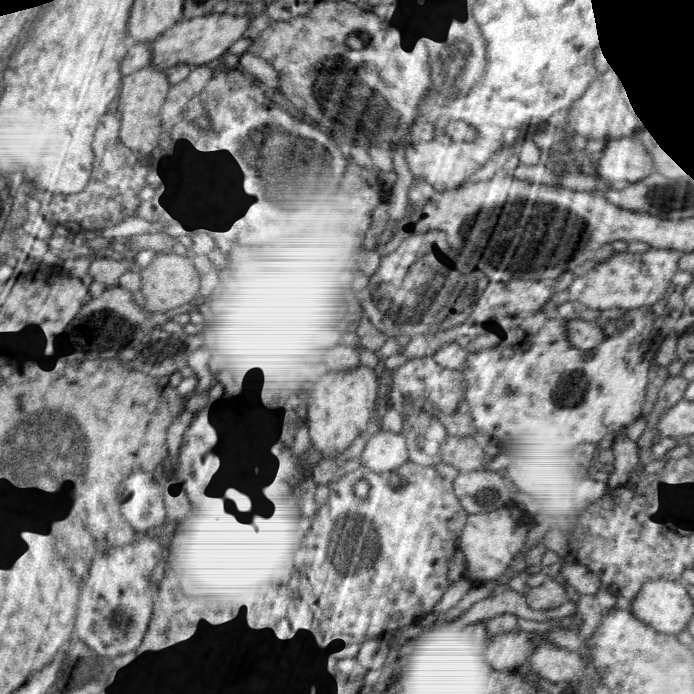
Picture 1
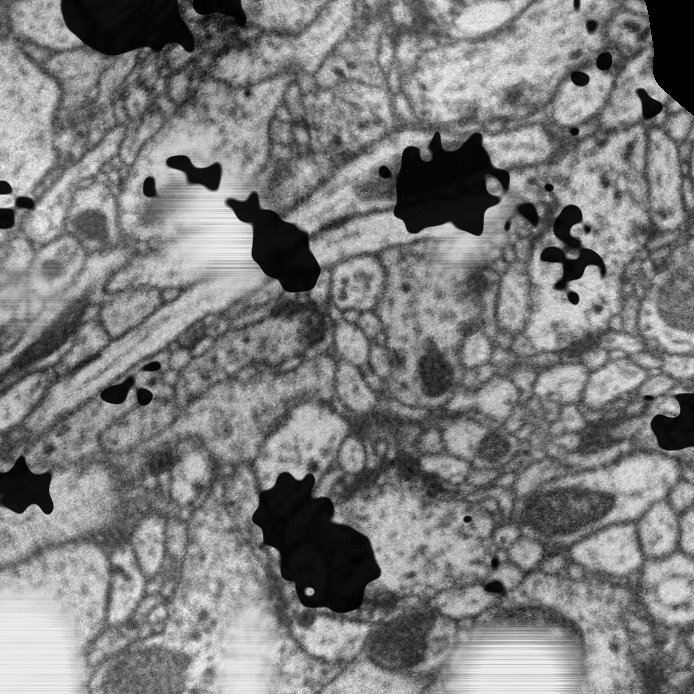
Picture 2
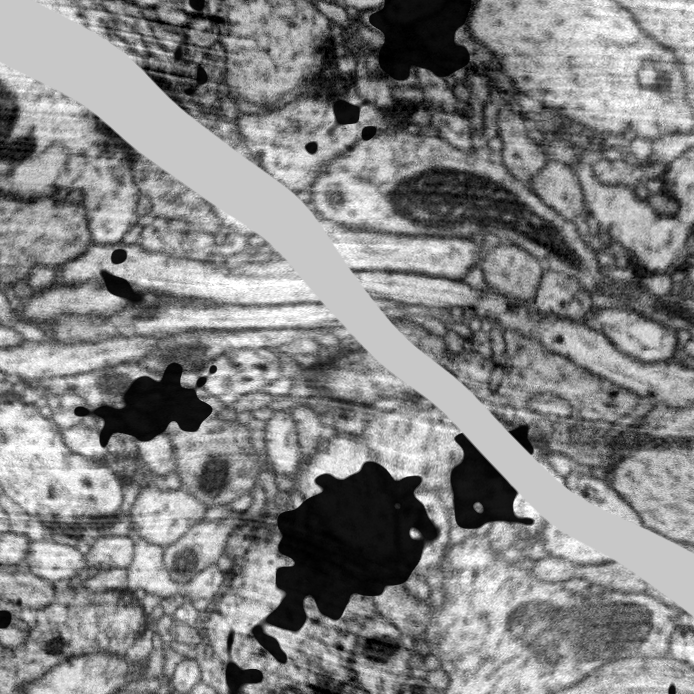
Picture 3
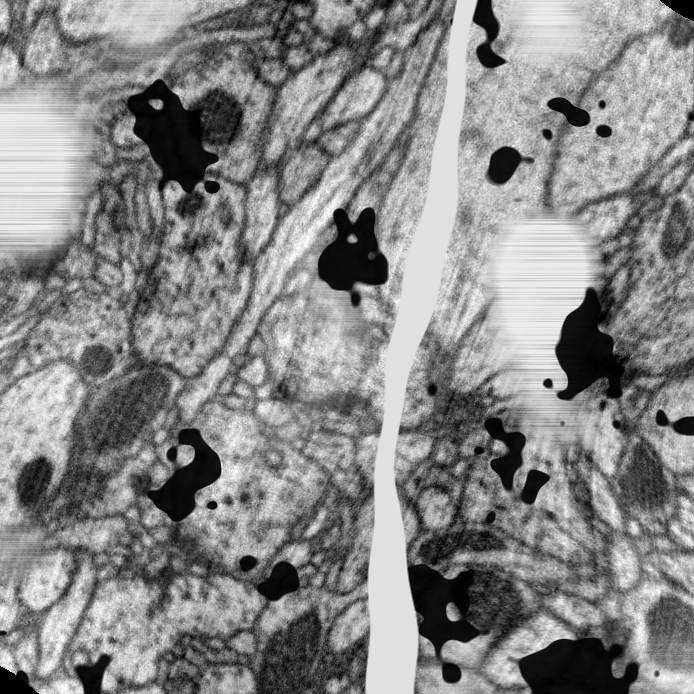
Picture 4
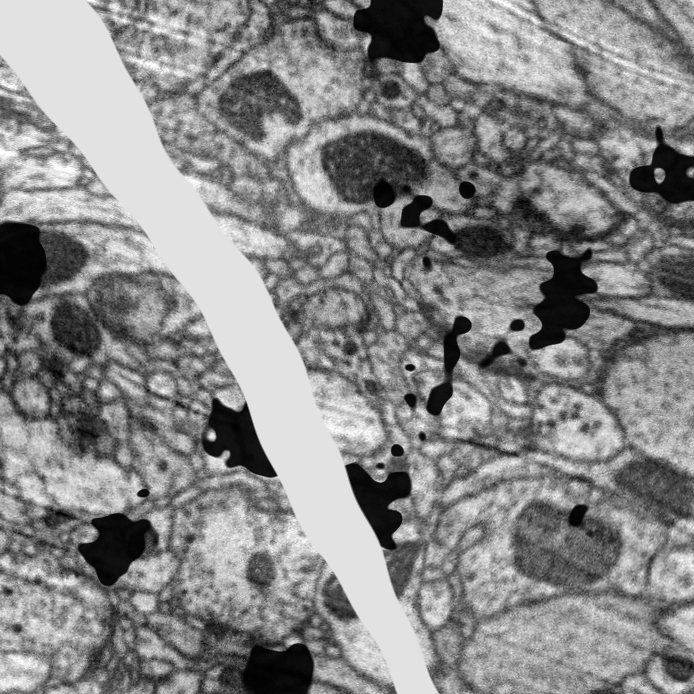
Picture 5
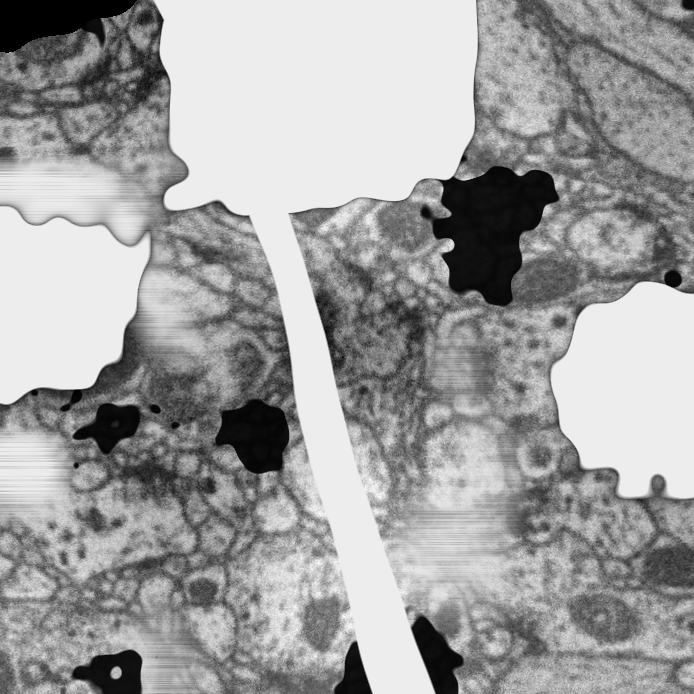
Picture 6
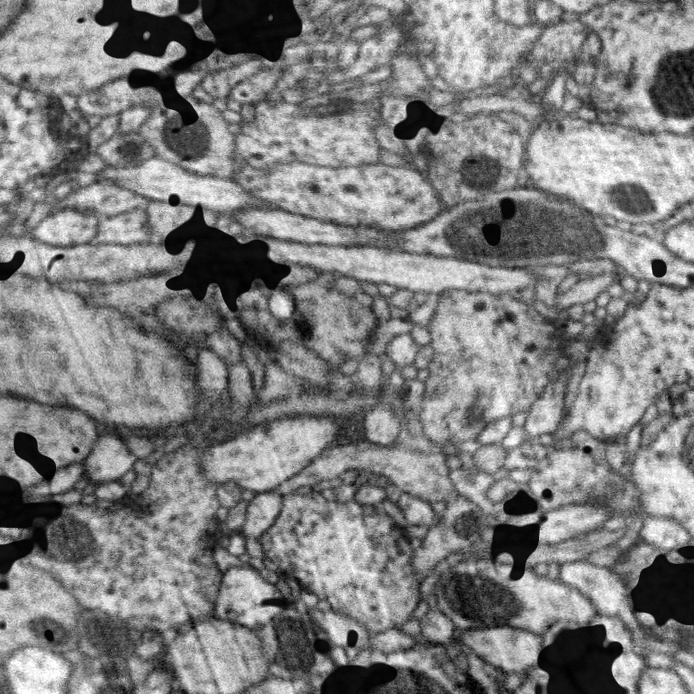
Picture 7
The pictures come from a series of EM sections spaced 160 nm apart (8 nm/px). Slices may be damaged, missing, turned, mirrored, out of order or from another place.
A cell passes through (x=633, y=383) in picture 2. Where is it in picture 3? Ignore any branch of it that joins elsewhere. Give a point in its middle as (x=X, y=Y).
(x=51, y=561)

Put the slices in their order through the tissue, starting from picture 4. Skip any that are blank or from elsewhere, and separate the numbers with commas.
4, 7, 2, 3, 5, 6, 1

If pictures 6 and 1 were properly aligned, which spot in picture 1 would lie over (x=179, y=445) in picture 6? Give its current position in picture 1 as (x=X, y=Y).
(x=459, y=340)

